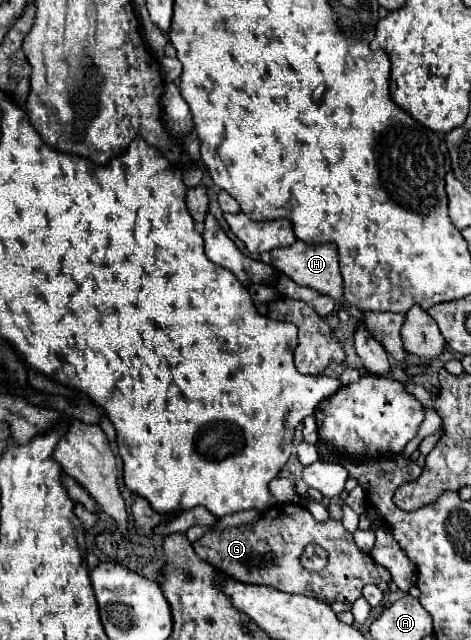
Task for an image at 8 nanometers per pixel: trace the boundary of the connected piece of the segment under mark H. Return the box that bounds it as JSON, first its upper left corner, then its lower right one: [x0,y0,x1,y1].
[271,240,343,300]

